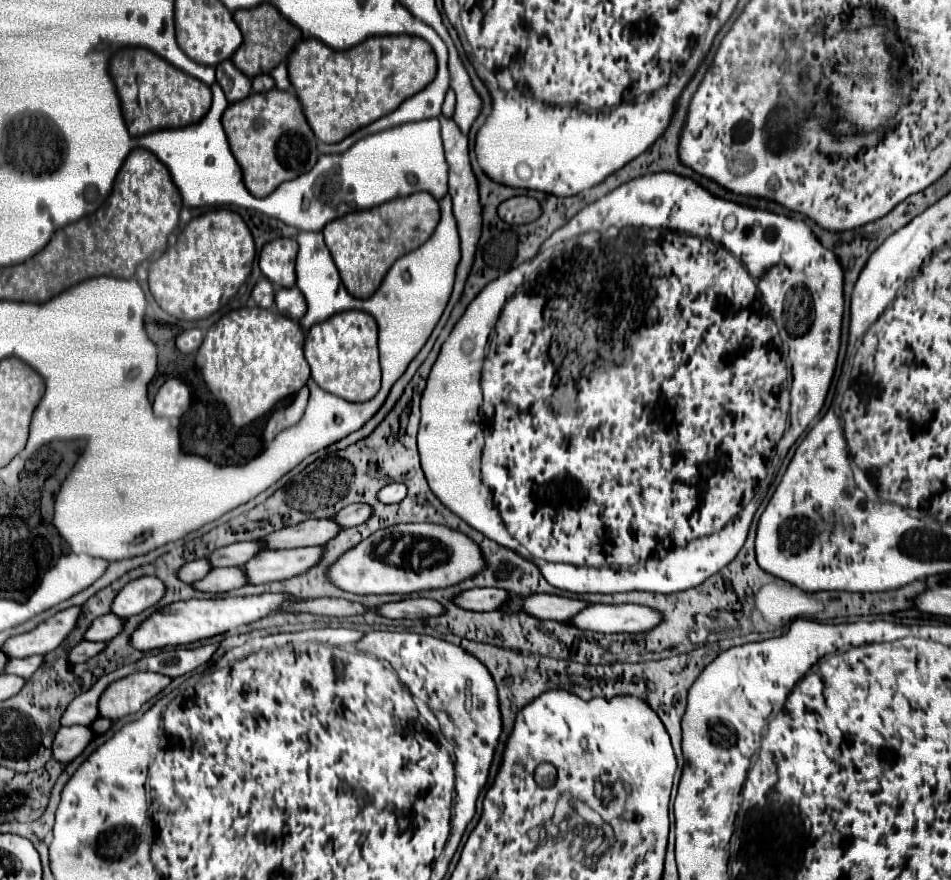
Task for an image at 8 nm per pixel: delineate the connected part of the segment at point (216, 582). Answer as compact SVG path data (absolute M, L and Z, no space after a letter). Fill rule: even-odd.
M215 568L215 572L211 572L211 576L207 576L207 580L201 580L199 584L193 584L197 590L203 592L229 592L235 588L241 588L249 584L243 576L243 570L239 568Z

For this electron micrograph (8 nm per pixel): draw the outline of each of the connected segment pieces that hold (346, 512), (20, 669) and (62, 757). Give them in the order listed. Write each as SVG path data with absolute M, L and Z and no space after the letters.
M349 504L335 518L339 520L339 524L349 528L349 526L359 526L359 524L367 522L371 518L371 514L373 514L373 508L369 504Z
M43 656L11 658L11 664L7 664L7 672L15 672L17 676L27 676L27 678L31 678L41 664L43 664Z
M69 726L69 728L61 728L55 736L55 748L53 748L53 756L55 760L69 764L73 758L77 758L87 744L95 738L91 726Z

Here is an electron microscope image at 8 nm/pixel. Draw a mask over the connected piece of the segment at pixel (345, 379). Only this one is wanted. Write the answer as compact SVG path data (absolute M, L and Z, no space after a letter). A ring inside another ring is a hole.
M349 310L315 324L305 338L305 358L311 366L311 378L327 392L349 400L367 402L381 388L381 368L377 352L375 318L361 310Z

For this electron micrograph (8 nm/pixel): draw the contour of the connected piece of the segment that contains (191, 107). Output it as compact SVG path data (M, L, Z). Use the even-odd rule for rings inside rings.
M121 48L111 58L111 76L121 98L129 134L135 138L147 132L197 124L211 108L211 88L207 84L145 48Z

